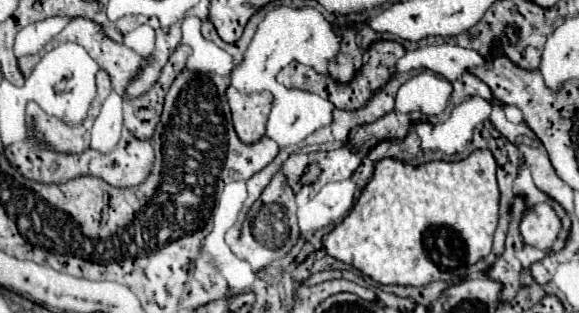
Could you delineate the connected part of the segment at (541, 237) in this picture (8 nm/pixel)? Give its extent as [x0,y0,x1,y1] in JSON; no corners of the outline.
[520,203,560,251]

